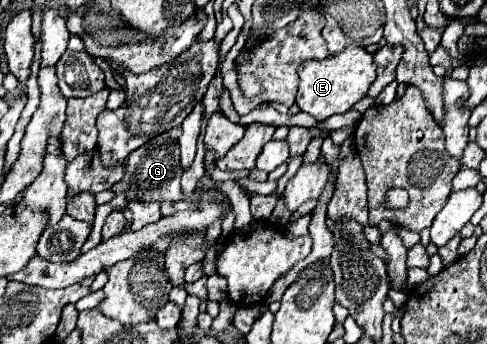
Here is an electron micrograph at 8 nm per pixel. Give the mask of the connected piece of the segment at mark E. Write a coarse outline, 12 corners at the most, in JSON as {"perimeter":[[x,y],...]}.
{"perimeter":[[347,45],[299,67],[297,105],[325,121],[375,81],[375,59]]}

